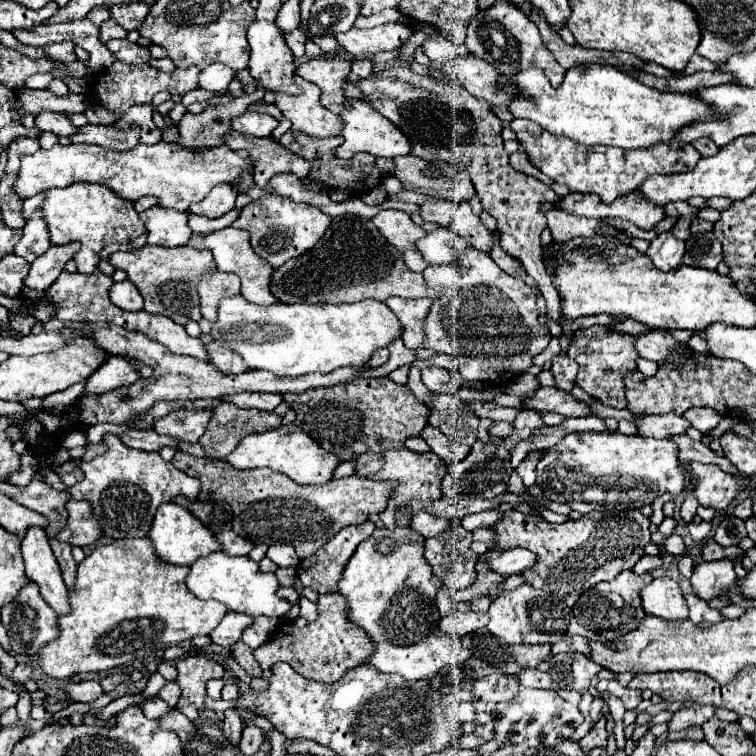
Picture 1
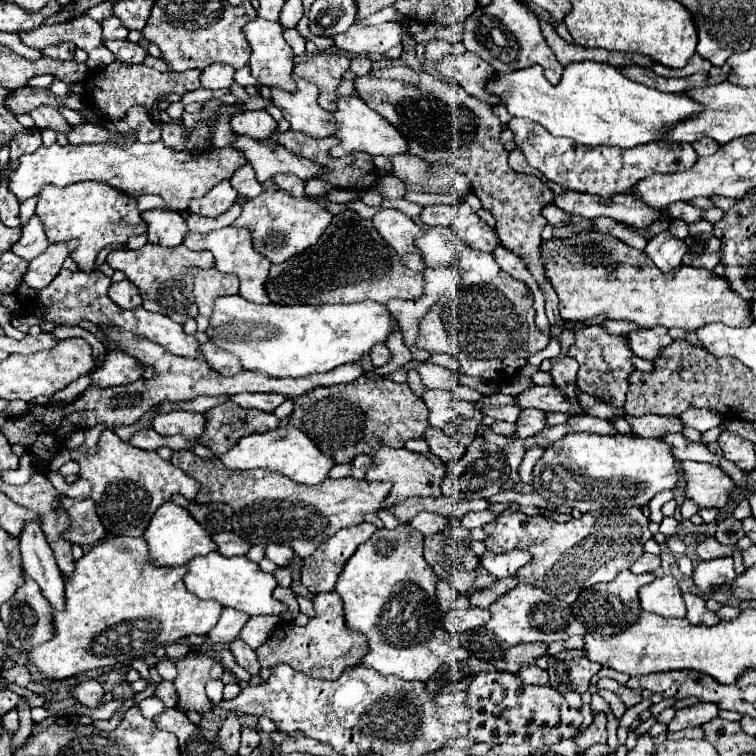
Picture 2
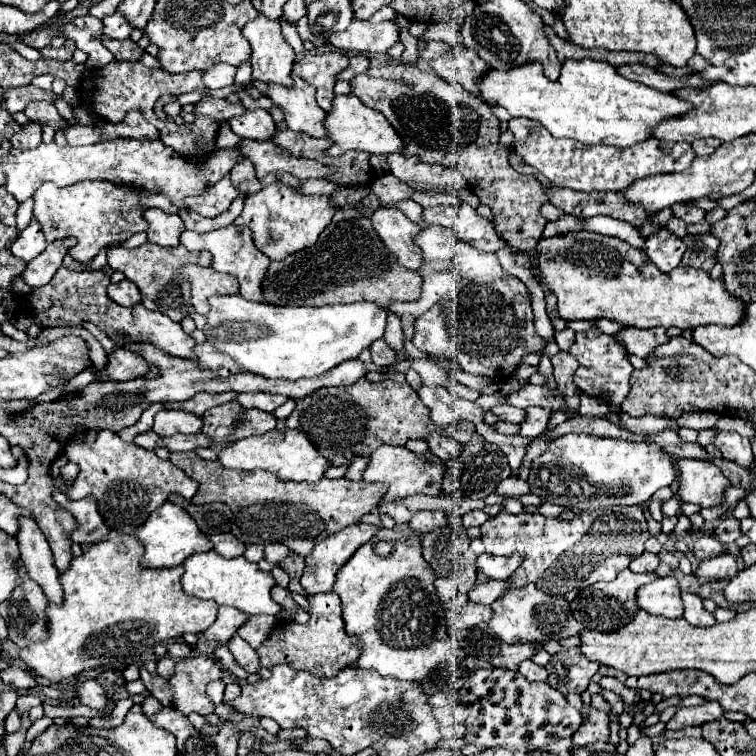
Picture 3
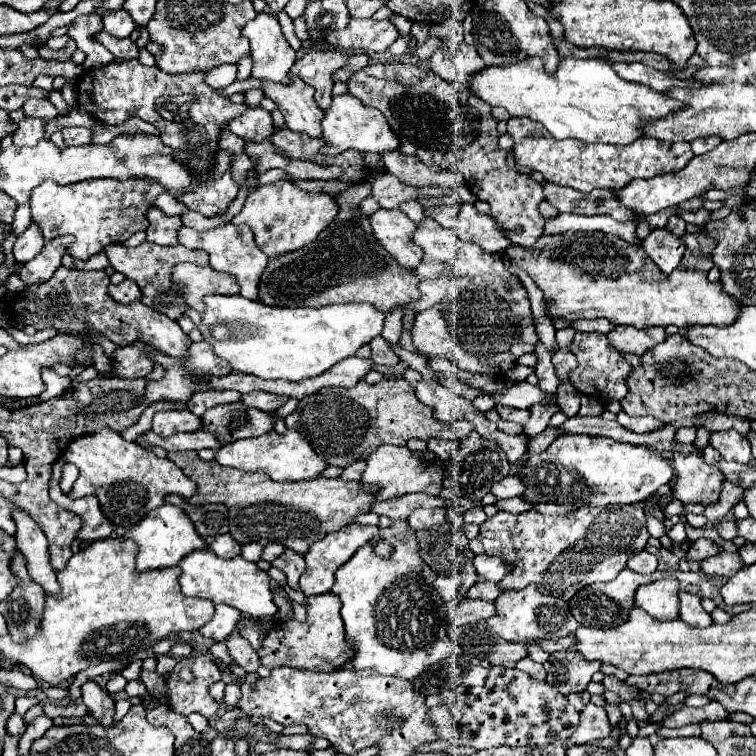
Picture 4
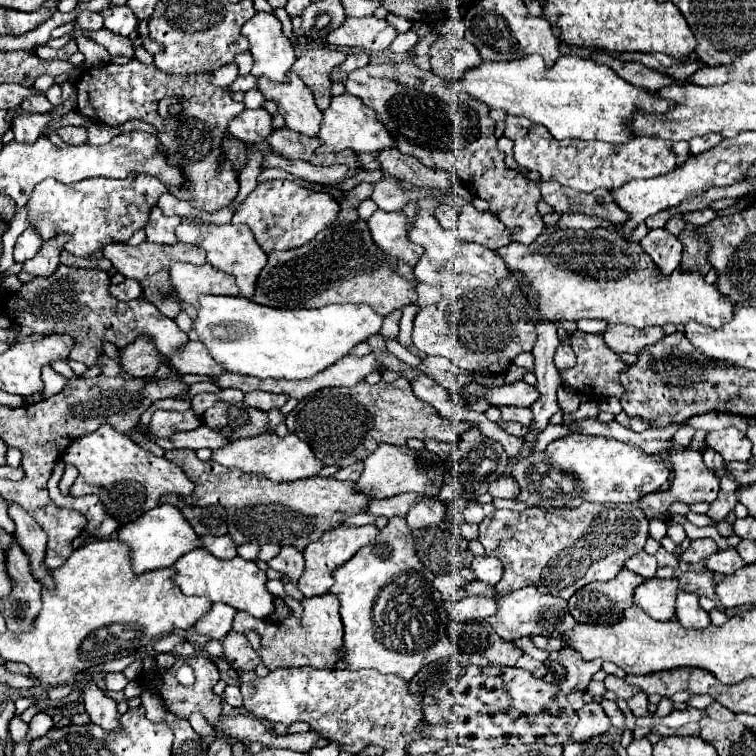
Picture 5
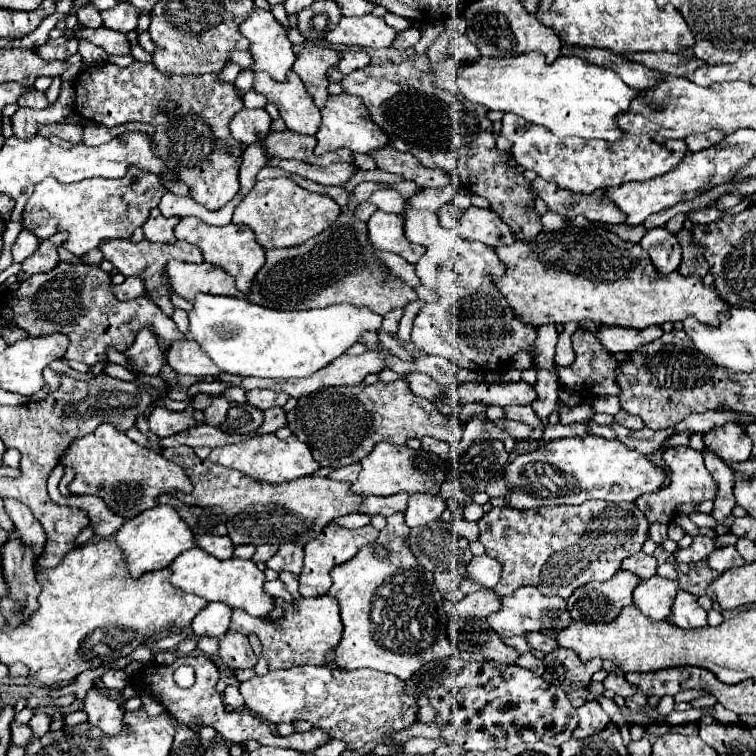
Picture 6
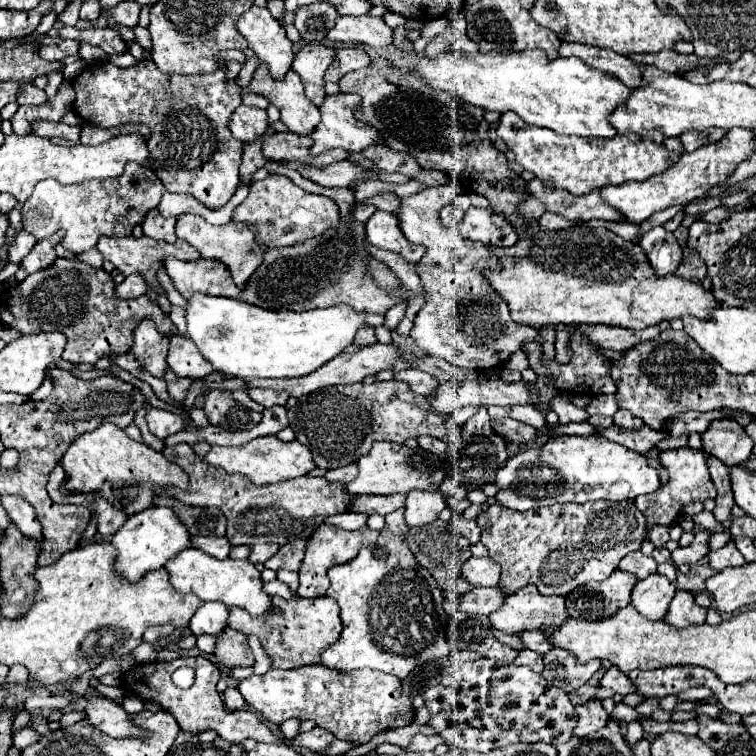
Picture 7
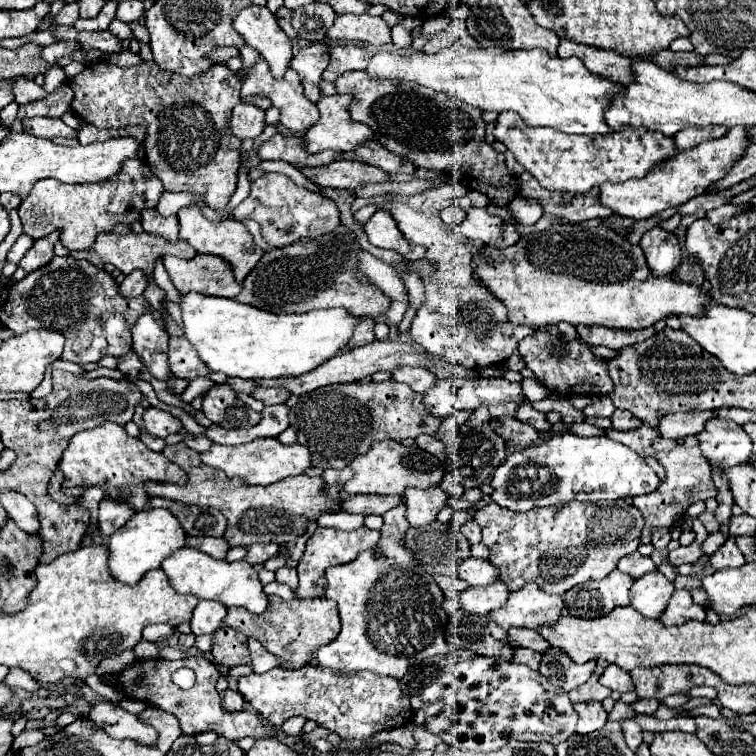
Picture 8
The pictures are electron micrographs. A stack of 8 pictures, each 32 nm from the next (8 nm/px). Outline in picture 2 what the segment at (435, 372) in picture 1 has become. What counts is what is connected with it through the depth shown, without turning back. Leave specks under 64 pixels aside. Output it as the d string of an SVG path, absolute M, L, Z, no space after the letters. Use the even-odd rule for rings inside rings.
M420 362L416 366L424 386L428 388L444 388L444 390L452 390L456 386L456 378L450 370L446 370L444 366L438 364L430 364L430 362Z

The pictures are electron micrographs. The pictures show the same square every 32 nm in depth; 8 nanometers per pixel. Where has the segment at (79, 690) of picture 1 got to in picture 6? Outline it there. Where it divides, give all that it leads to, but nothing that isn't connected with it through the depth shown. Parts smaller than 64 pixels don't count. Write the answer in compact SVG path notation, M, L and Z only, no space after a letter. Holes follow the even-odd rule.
M90 688L84 702L84 712L88 714L88 720L108 736L118 736L128 730L124 724L124 710L116 700L100 694L96 688Z

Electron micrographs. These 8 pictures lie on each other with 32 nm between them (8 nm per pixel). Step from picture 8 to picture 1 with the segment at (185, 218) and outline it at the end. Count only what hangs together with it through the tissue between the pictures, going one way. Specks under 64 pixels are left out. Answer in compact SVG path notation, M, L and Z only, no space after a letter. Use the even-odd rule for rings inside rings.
M222 228L222 230L216 230L212 234L192 234L188 244L190 248L194 250L210 250L214 254L214 262L216 262L216 268L220 272L232 272L236 274L240 280L242 280L242 296L248 300L248 302L254 302L254 304L272 304L272 294L268 292L268 280L272 276L272 266L260 258L256 252L252 252L252 246L250 246L250 234L246 230L238 230L238 228Z

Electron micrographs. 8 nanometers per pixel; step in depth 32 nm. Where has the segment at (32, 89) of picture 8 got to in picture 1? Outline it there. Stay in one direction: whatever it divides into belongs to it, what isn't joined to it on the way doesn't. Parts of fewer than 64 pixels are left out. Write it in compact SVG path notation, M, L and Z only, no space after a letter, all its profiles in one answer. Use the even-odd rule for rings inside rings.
M52 110L36 112L36 128L42 132L50 130L58 136L70 136L72 132L76 132L76 126L72 126L64 114L52 112Z

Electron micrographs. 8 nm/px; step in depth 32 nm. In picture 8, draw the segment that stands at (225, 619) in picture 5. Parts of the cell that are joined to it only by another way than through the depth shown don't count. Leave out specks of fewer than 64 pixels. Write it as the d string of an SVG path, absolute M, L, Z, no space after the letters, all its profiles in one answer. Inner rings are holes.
M198 600L194 608L194 616L190 620L194 634L212 634L216 628L222 626L226 606L212 600Z

